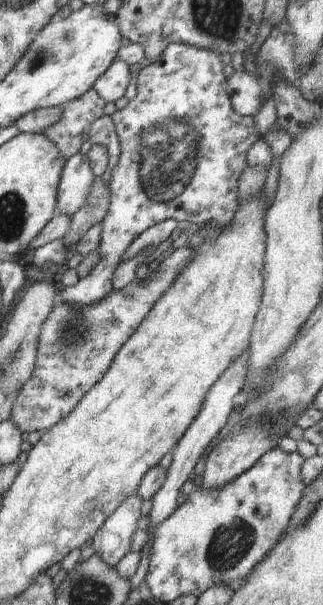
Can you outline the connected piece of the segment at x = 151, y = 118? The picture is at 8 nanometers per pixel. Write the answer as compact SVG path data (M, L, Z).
M170 43L160 58L144 68L141 68L136 76L137 80L137 94L133 100L128 101L128 104L122 109L117 110L110 117L113 120L116 134L121 142L121 155L118 159L118 164L111 172L111 180L109 190L111 192L110 206L108 214L101 222L102 232L100 232L100 244L97 248L100 258L97 258L95 267L91 270L90 274L81 278L76 284L69 287L63 287L58 293L58 298L66 301L73 307L91 307L93 304L99 303L99 300L106 298L112 288L112 274L116 270L118 264L123 260L123 255L127 251L129 244L145 230L151 226L165 221L166 219L174 219L176 222L190 222L191 224L220 224L222 227L231 225L235 218L239 203L239 194L237 191L237 180L243 173L243 170L248 166L246 163L246 152L258 139L263 138L256 132L253 117L245 117L238 114L231 105L228 93L226 92L226 79L222 71L223 63L219 59L219 55L215 52L199 49L198 47L186 43Z

